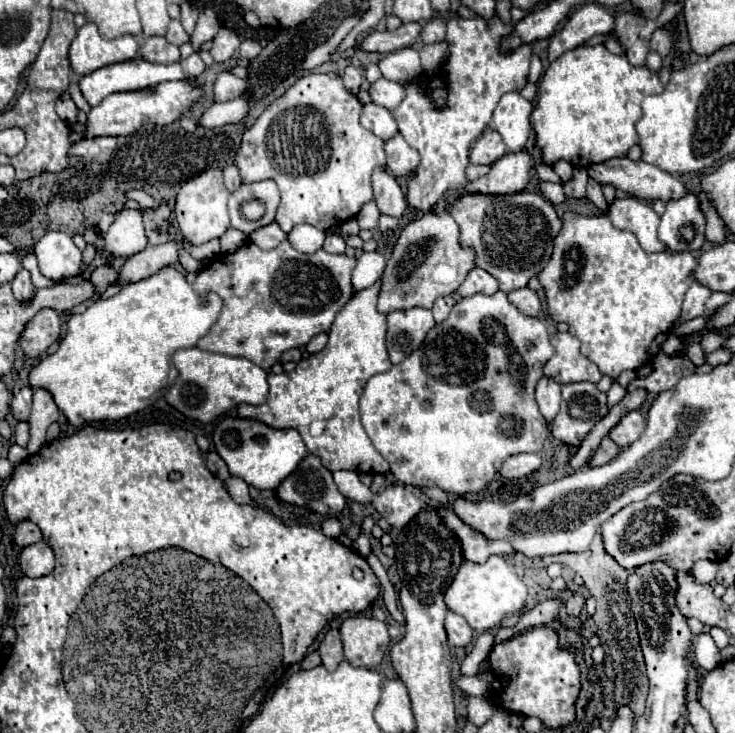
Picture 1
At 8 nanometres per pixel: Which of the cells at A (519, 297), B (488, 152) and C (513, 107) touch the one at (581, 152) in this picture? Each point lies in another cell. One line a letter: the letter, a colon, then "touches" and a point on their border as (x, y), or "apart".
A: apart
B: apart
C: touches (530, 119)

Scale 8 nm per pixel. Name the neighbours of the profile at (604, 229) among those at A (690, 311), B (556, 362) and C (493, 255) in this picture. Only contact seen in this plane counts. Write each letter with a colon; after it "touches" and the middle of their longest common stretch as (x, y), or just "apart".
A: touches (683, 300)
B: touches (581, 352)
C: touches (553, 246)

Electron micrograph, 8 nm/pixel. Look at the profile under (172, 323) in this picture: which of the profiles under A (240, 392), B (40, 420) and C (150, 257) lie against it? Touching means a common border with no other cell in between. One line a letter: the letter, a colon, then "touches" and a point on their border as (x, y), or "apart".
A: touches (176, 367)
B: touches (52, 396)
C: touches (147, 277)

